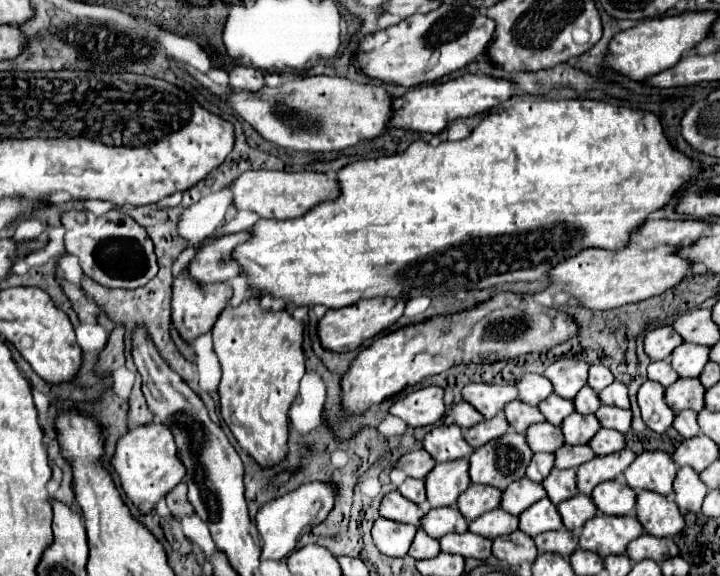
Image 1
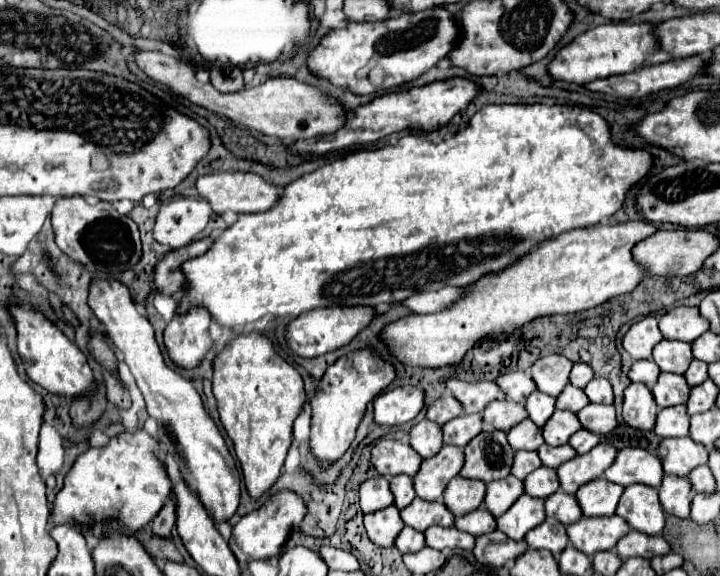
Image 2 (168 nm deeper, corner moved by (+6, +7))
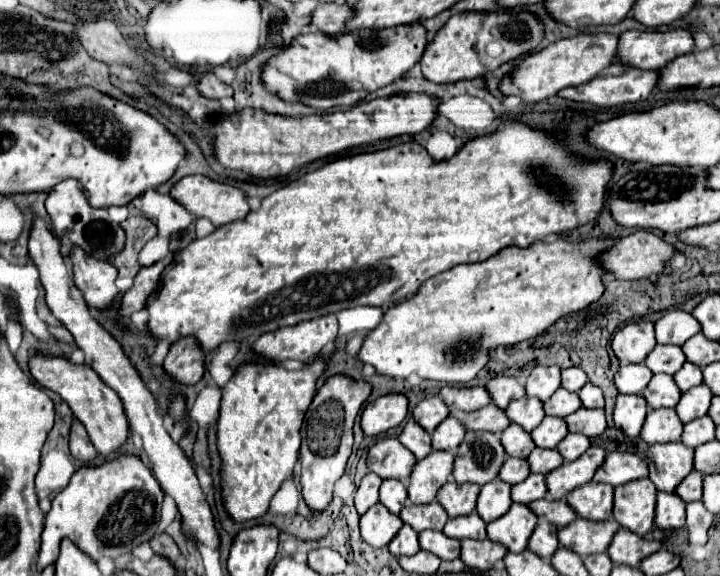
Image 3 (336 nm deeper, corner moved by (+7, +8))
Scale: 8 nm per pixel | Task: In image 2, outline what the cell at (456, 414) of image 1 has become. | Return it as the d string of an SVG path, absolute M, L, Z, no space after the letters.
M448 393L442 395L440 399L436 399L426 411L426 419L434 421L436 425L444 425L458 415L462 415L462 405Z

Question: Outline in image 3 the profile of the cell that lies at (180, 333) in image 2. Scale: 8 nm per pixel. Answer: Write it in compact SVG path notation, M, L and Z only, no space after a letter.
M185 336L177 340L177 344L171 344L163 368L175 380L183 384L195 384L205 372L205 352L197 340L193 340L193 336Z

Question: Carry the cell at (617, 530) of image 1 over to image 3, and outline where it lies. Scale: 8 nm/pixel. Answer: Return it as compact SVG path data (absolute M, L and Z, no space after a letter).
M577 518L575 522L559 530L559 544L585 558L591 554L605 552L617 528L619 524L613 518L605 522L591 522L585 518Z

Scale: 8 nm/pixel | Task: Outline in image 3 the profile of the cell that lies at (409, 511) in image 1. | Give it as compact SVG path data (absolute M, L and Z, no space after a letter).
M369 472L361 480L357 494L355 494L355 508L357 508L359 514L365 514L373 504L379 502L379 488L381 488L381 480L373 472Z

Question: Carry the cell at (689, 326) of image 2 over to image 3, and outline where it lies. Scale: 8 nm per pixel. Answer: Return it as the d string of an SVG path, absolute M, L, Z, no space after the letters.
M671 310L655 322L655 334L659 344L683 346L697 332L701 332L701 324L683 310Z

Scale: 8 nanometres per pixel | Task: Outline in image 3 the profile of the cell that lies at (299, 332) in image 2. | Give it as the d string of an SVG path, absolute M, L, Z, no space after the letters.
M321 316L321 320L307 320L305 324L295 324L293 328L267 332L253 348L277 364L285 360L307 362L317 356L325 344L337 338L337 330L337 316Z

